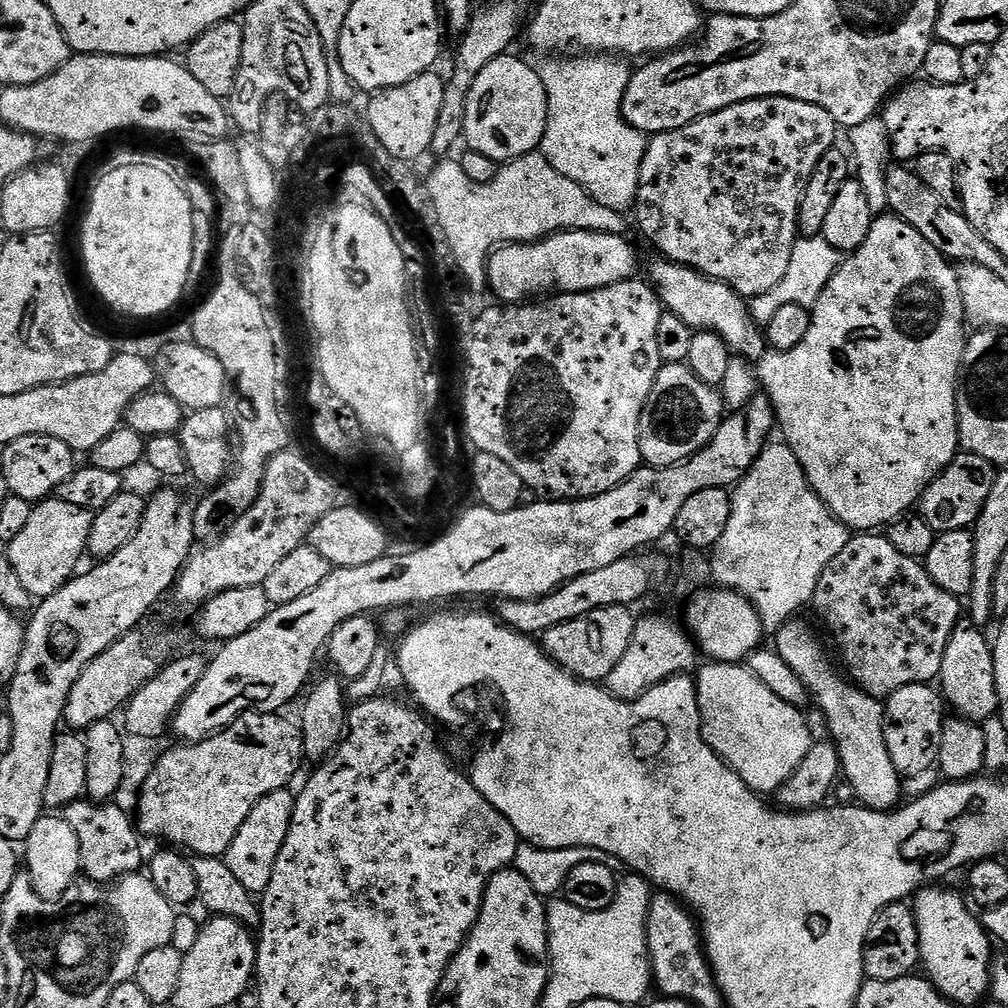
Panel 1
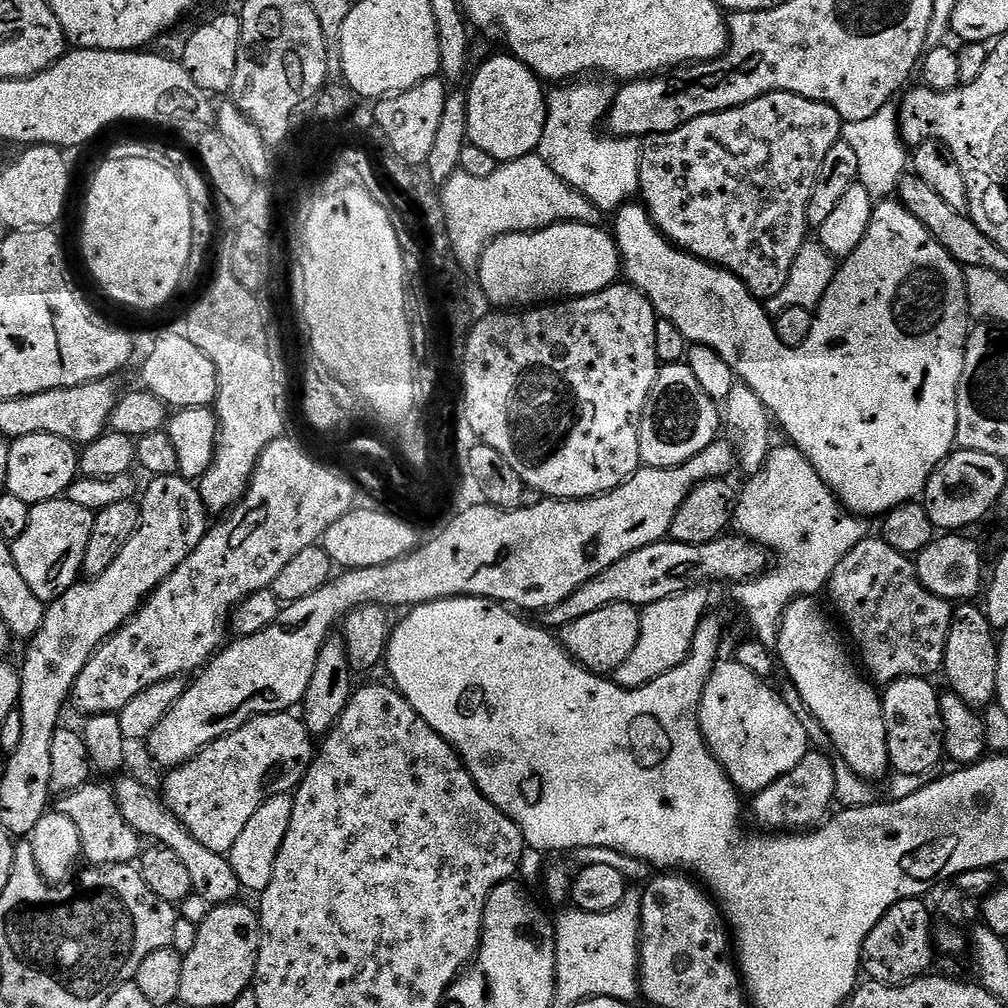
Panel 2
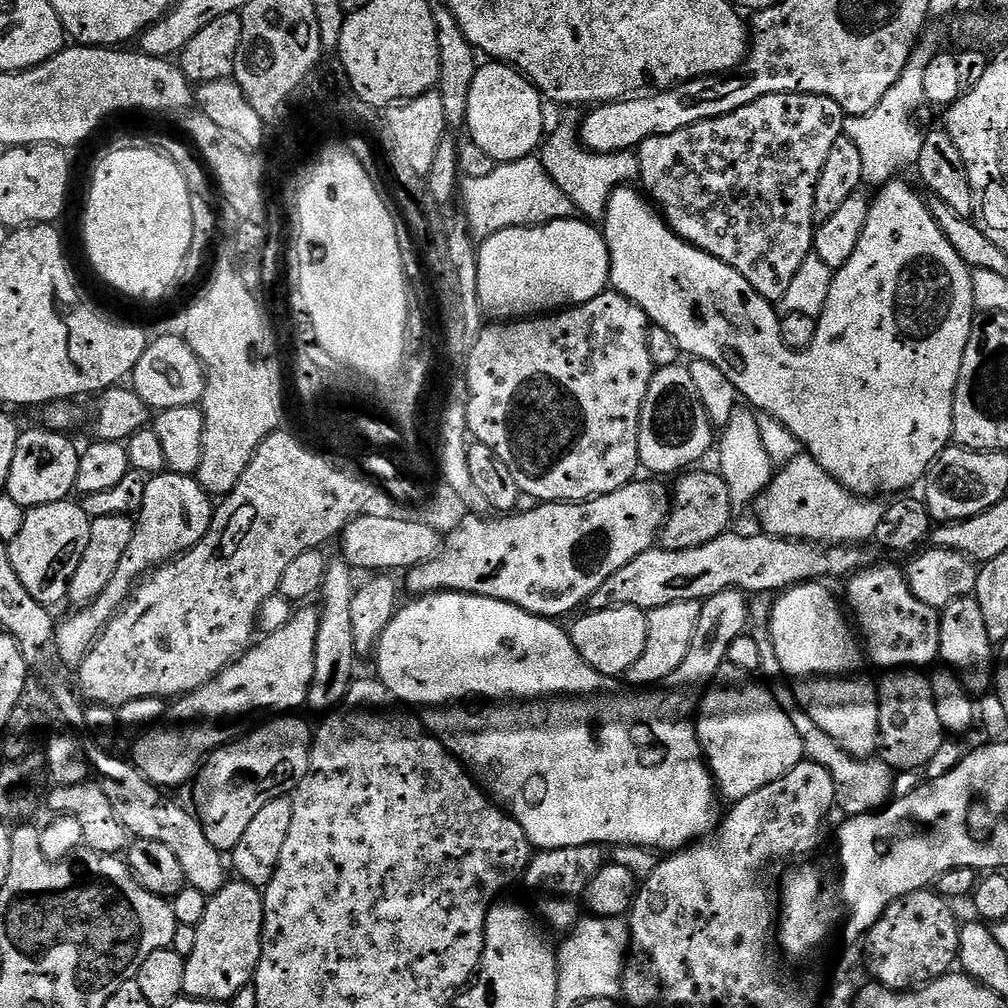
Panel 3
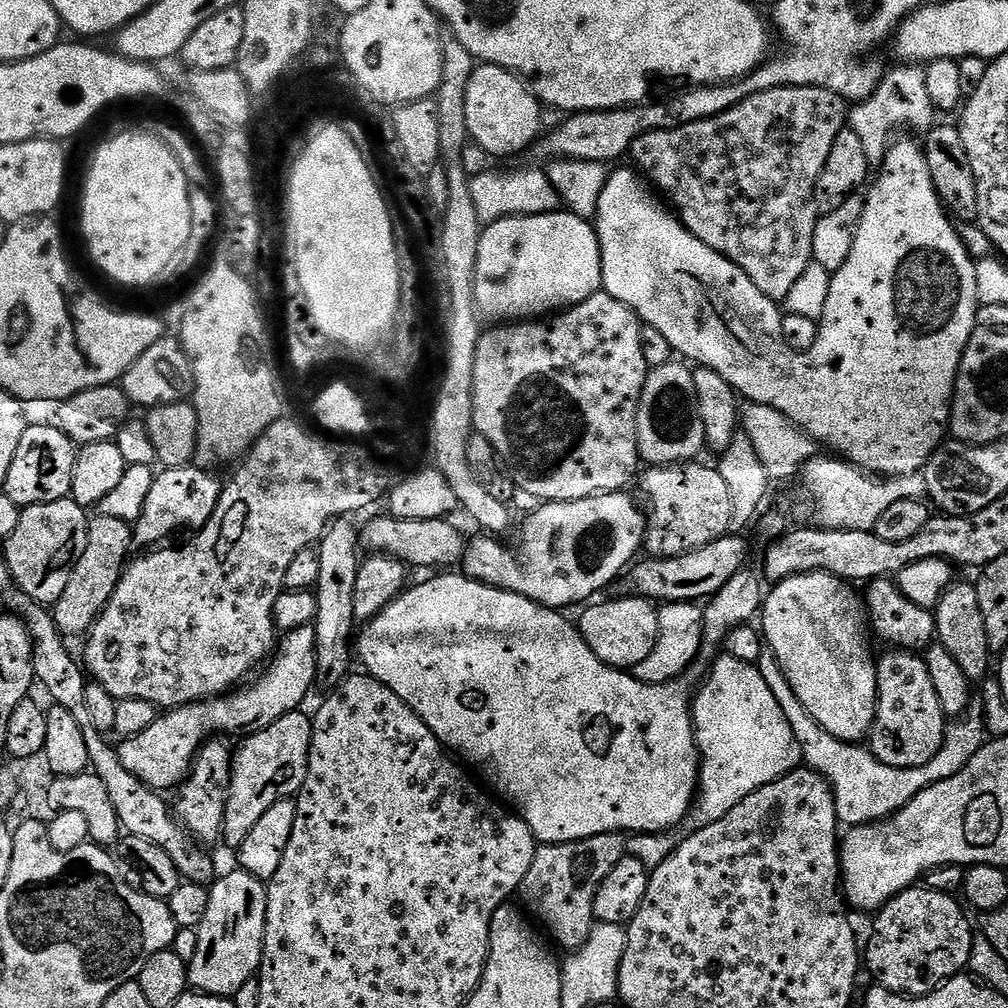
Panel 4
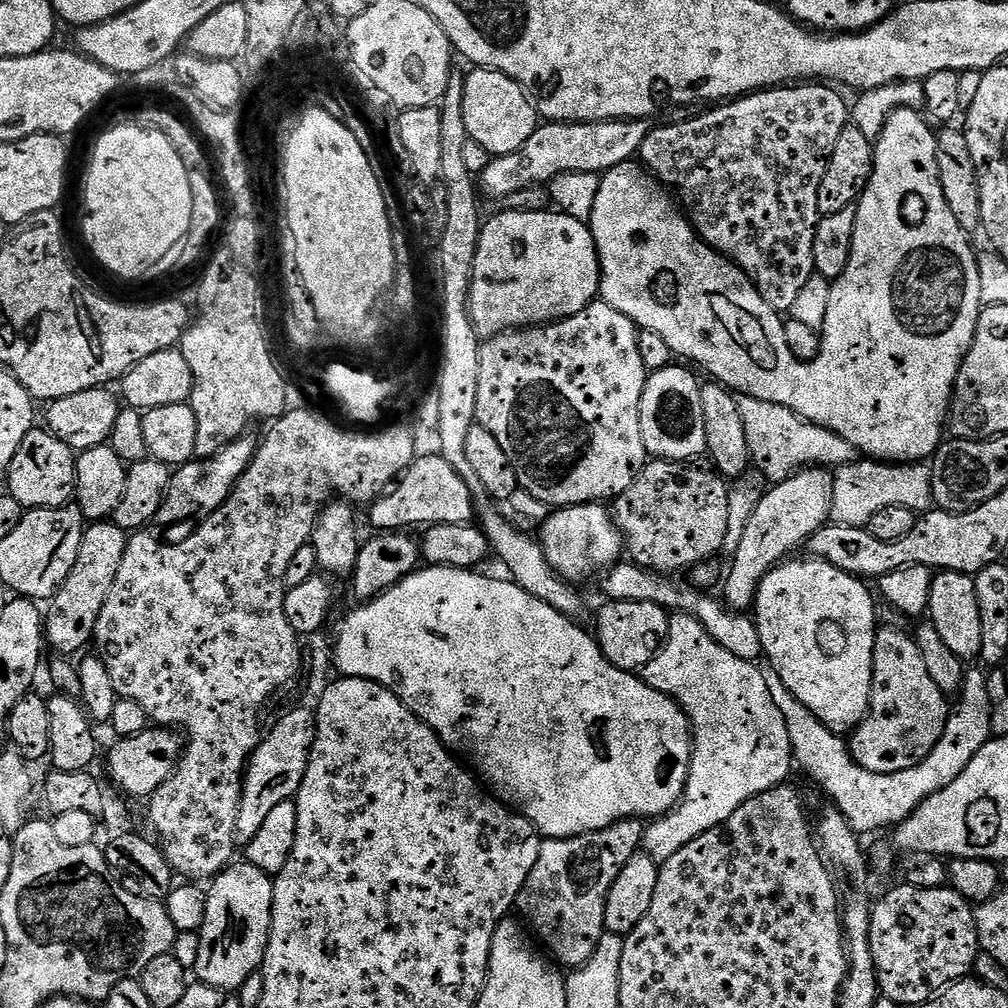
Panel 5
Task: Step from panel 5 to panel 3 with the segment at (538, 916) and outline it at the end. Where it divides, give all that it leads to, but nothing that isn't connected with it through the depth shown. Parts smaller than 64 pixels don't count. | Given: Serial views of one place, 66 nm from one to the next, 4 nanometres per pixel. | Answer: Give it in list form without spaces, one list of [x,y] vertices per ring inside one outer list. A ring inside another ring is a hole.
[[[598,844],[537,851],[529,859],[522,881],[524,880],[533,902],[536,903],[535,911],[538,913],[539,919],[549,929],[557,928],[560,934],[575,928],[582,919],[582,901],[586,886],[592,881],[594,874],[598,874],[598,870],[604,867],[605,863],[605,849]]]

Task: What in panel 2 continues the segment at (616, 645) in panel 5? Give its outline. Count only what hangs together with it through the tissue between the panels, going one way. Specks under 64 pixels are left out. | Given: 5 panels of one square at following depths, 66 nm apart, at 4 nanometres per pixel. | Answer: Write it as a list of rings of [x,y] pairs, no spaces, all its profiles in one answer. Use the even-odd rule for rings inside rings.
[[[611,604],[559,629],[558,639],[572,655],[572,659],[578,661],[583,668],[589,668],[597,674],[612,674],[626,662],[638,642],[640,614],[641,609],[635,604]]]

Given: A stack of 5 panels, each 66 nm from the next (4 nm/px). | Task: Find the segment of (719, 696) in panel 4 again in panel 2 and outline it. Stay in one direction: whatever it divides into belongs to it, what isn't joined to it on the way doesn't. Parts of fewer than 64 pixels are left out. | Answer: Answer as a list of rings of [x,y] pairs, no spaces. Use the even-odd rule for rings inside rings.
[[[735,662],[724,663],[717,663],[704,687],[704,701],[700,703],[700,729],[712,757],[724,768],[734,787],[741,793],[755,794],[778,782],[782,774],[790,774],[790,770],[802,762],[810,750],[808,730],[805,721],[796,717],[797,709],[786,706],[775,687],[771,688],[768,682],[746,670],[746,666]]]

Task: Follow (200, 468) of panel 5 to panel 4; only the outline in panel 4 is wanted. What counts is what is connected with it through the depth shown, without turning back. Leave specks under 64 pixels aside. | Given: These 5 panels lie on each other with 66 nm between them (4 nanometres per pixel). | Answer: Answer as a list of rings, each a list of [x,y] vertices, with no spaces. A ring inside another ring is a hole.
[[[193,466],[164,468],[156,472],[156,481],[150,488],[150,498],[146,498],[144,514],[134,525],[134,540],[137,545],[156,546],[167,536],[175,534],[179,528],[199,530],[207,524],[220,501],[221,481],[216,481],[208,472]]]

